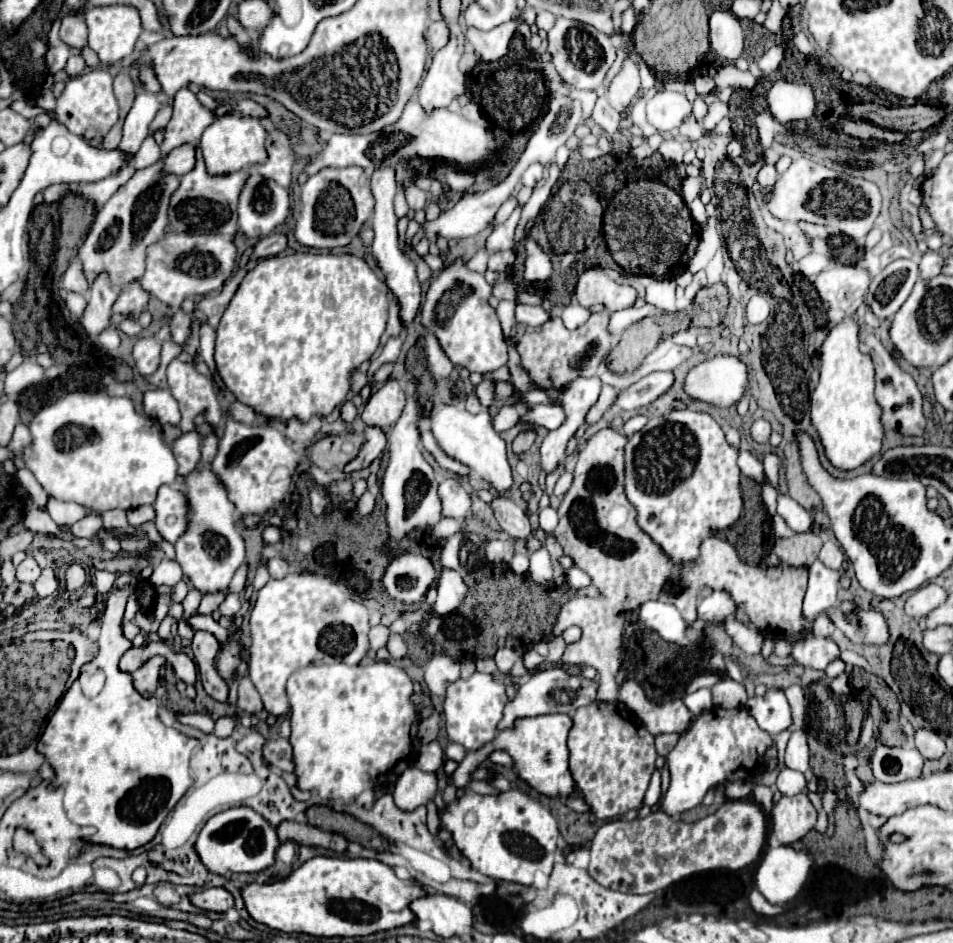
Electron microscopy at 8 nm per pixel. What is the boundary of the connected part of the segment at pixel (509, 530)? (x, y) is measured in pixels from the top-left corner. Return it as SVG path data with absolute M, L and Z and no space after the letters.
M504 496L494 498L492 510L494 510L496 520L502 526L502 530L506 534L510 534L512 538L526 542L534 534L528 514L520 506L516 506L510 498L504 498Z

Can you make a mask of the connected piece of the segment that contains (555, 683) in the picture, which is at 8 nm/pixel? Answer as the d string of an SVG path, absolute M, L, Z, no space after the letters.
M550 666L544 670L536 670L528 678L528 682L522 682L514 700L510 700L506 704L504 718L500 720L498 730L510 728L514 724L514 720L522 718L522 716L540 716L540 714L552 714L552 712L574 714L574 710L578 710L580 706L588 706L588 704L596 702L596 690L598 690L596 680L588 680L582 674L568 674L562 666Z

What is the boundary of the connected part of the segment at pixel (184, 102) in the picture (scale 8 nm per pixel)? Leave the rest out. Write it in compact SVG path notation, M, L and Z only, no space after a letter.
M180 88L176 92L172 108L174 108L174 114L164 130L164 144L160 146L162 156L166 156L176 146L198 142L204 128L210 126L214 120L218 120L216 112L204 108L198 102L196 94L190 92L188 88Z

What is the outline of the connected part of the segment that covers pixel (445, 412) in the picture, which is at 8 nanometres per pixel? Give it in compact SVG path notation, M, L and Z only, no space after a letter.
M434 406L432 410L432 432L440 448L454 460L464 462L470 470L486 480L498 494L508 494L512 488L512 470L506 458L506 444L494 430L492 414L482 410L480 414L470 414L462 406Z

